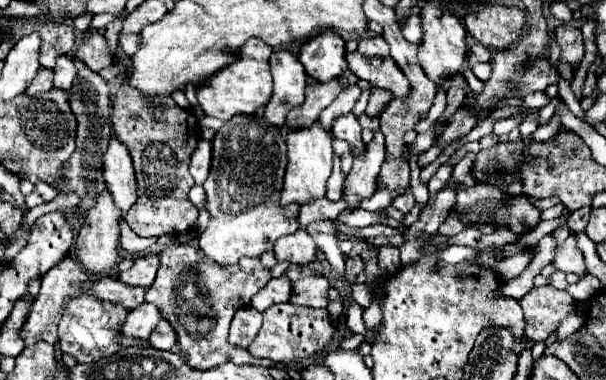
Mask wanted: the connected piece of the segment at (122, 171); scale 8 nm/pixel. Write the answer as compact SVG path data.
M111 134L109 146L103 154L103 178L115 204L125 214L137 200L137 184L129 150L117 140L115 134Z

